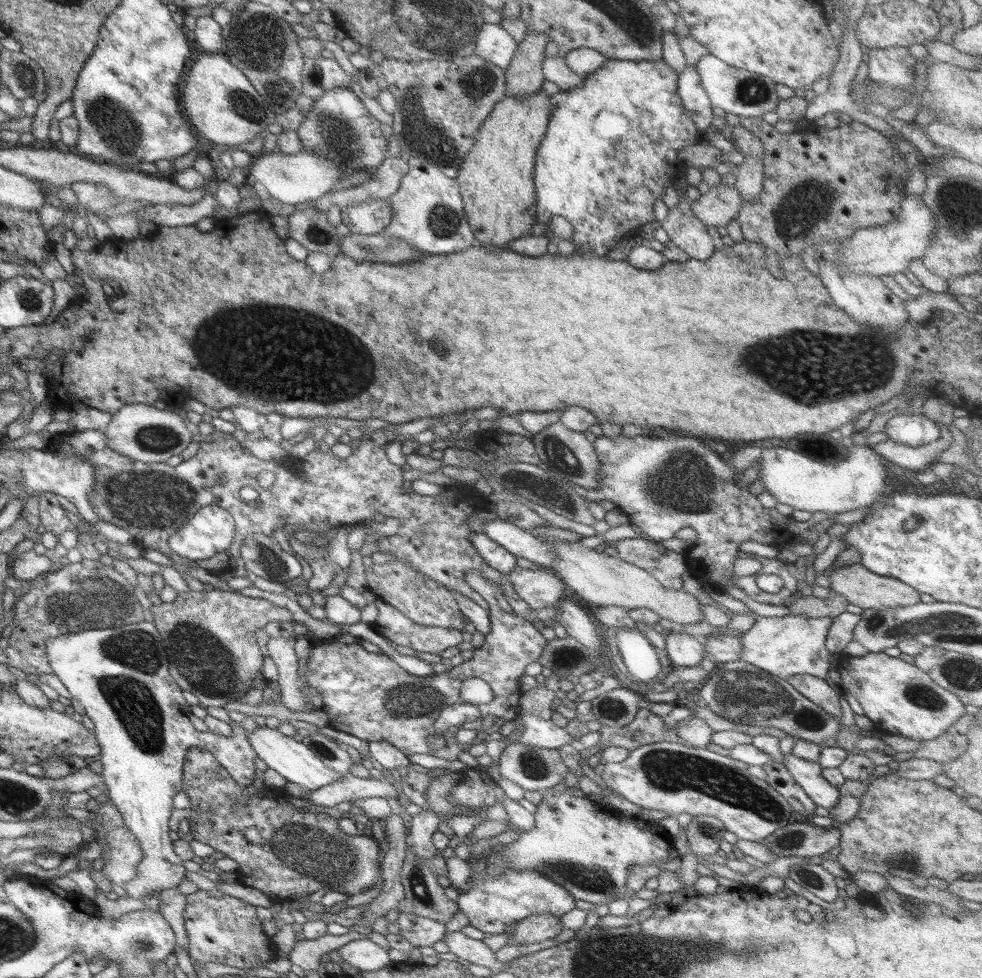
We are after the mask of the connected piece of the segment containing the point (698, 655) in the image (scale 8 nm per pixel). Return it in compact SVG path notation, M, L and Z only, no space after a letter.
M674 629L664 634L665 645L662 654L674 668L698 667L705 654L701 638L685 634L681 629Z

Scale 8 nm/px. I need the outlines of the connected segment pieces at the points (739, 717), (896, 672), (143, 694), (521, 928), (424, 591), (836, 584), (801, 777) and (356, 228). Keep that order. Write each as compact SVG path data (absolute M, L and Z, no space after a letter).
M740 660L716 665L707 674L708 678L698 687L698 696L717 716L745 725L779 728L795 739L818 744L820 749L837 747L837 736L843 726L840 719L806 700L786 679L772 676Z
M869 652L860 658L852 657L850 662L844 664L842 670L837 668L837 671L840 674L841 692L848 698L856 700L862 707L862 714L870 718L873 723L880 724L890 735L900 734L912 740L926 742L946 732L953 722L966 713L965 705L952 692L937 686L923 670L903 662L900 658L891 658L885 652L878 654Z
M145 621L104 630L84 630L84 632L74 632L74 634L62 634L62 636L50 638L50 640L44 644L44 649L46 649L46 661L48 661L50 669L52 669L52 674L62 681L62 684L68 689L72 698L80 703L80 706L86 710L86 716L94 723L93 733L100 746L100 755L98 758L100 759L100 764L102 764L101 779L107 788L109 794L108 800L120 811L126 826L132 831L133 836L136 837L140 848L143 850L143 857L141 858L140 864L137 866L136 878L122 886L127 893L126 898L136 898L136 900L143 901L146 896L152 896L152 894L160 895L164 890L170 890L169 888L178 888L183 882L183 879L186 878L187 870L184 865L182 865L182 859L174 853L172 846L173 840L169 835L169 820L173 811L172 798L174 798L183 787L182 767L184 767L184 755L195 747L208 750L208 752L216 758L216 762L229 773L230 777L232 777L240 786L248 787L254 780L254 774L256 772L254 762L256 762L257 758L256 752L254 752L250 746L251 744L247 738L248 734L243 730L243 727L233 721L233 731L230 736L220 736L219 734L214 734L210 731L201 732L196 730L188 717L191 714L191 706L187 704L183 696L183 691L170 675L168 666L169 656L165 652L162 638L152 622Z
M551 914L529 916L515 923L512 936L507 944L520 946L544 942L544 940L550 940L550 938L554 938L557 934L560 934L562 929L558 916L552 916Z
M391 560L386 564L372 564L372 567L365 567L365 569L366 586L369 590L386 604L394 606L414 624L464 631L466 622L463 614L460 613L457 600L449 589L420 574L405 562L397 560Z
M861 563L834 567L829 576L832 593L838 593L846 600L863 610L894 610L902 606L912 606L920 602L920 593L911 586L896 580L895 578L881 577L879 574L870 572Z
M784 754L784 767L817 806L830 810L840 798L839 787L822 776L818 762L806 762L792 754Z
M378 200L344 207L341 210L341 216L341 223L349 228L350 233L372 235L381 233L386 228L386 225L392 220L392 211L390 211L390 203L388 203L388 200Z

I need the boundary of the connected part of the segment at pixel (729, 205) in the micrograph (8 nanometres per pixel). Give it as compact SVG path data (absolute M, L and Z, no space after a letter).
M720 184L710 187L698 200L691 201L690 211L704 226L721 229L736 218L742 204L742 196L735 186Z

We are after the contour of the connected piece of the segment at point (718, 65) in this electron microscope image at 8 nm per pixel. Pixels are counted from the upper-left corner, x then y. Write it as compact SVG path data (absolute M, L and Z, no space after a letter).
M710 54L700 58L695 67L711 105L722 108L727 114L734 114L740 118L762 119L767 112L776 110L780 97L776 94L776 83L771 78L734 68Z

